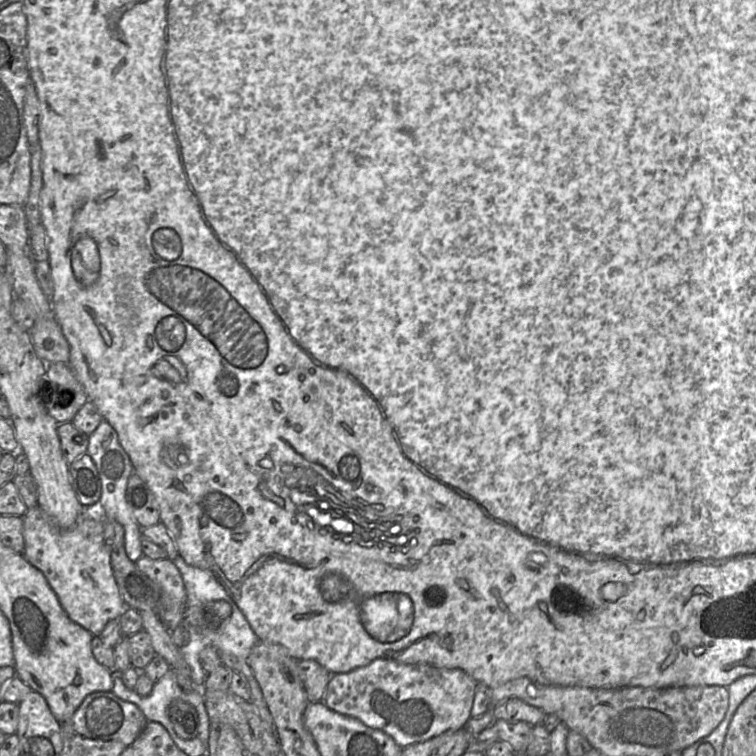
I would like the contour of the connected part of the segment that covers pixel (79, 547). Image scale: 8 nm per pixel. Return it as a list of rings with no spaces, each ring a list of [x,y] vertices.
[[[38,505],[28,508],[22,518],[23,556],[43,573],[69,619],[82,626],[93,636],[99,635],[106,624],[112,619],[118,619],[127,607],[121,597],[110,563],[111,545],[107,544],[104,538],[104,527],[107,520],[104,512],[98,505],[84,507],[77,522],[68,529],[61,529],[53,524]]]

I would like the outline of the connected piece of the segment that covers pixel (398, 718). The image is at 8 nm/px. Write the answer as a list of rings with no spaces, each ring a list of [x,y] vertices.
[[[379,657],[366,666],[332,674],[322,701],[334,712],[356,718],[370,728],[383,731],[404,748],[447,731],[463,728],[472,717],[471,707],[478,686],[478,683],[461,669],[405,664],[389,657]]]

